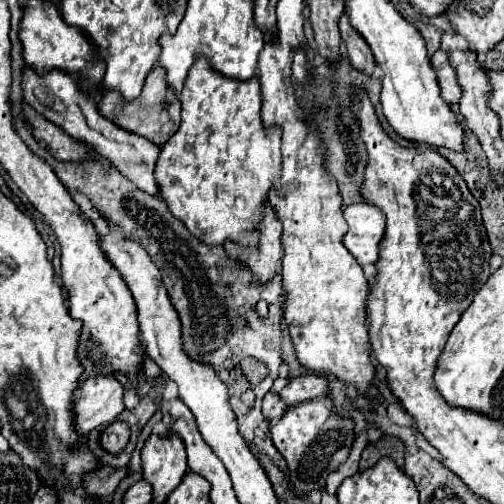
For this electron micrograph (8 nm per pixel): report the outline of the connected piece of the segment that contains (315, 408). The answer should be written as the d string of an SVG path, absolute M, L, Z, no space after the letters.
M331 399L307 401L305 405L293 405L285 411L277 425L271 427L271 437L277 451L285 457L289 467L289 479L297 495L307 495L311 491L323 491L329 473L337 471L341 463L349 457L351 445L355 441L353 421L337 419L333 415Z

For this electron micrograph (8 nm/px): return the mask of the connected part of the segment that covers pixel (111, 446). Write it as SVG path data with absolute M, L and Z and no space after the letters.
M113 421L109 427L101 431L99 445L111 455L121 453L127 443L129 443L129 425L123 421Z

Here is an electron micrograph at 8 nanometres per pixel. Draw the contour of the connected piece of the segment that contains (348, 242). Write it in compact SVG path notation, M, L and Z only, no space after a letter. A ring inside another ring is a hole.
M353 203L343 209L343 217L349 225L343 235L343 245L361 265L375 263L377 245L385 231L385 217L381 217L381 211L369 203Z

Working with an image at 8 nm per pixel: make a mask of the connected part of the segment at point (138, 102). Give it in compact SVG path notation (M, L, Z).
M153 67L147 81L145 81L145 85L143 85L141 95L135 101L125 103L125 101L121 101L121 97L117 97L117 93L109 91L109 93L101 95L101 99L97 103L97 111L103 117L109 117L117 127L127 129L129 133L137 133L137 135L141 135L141 137L145 137L151 143L161 147L179 129L179 109L181 109L179 101L173 101L173 105L167 105L165 109L161 109L161 101L165 101L161 97L161 89L165 89L165 77L161 77L161 69Z

